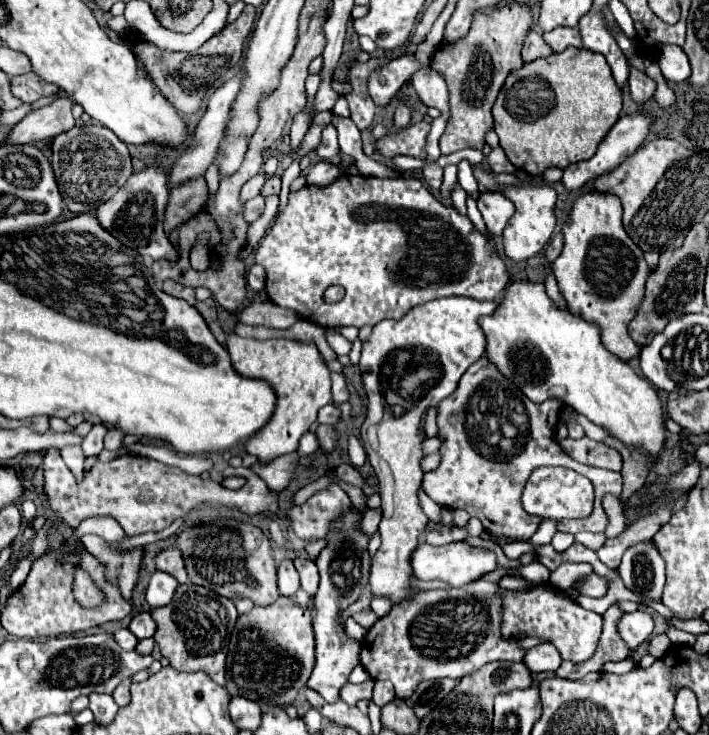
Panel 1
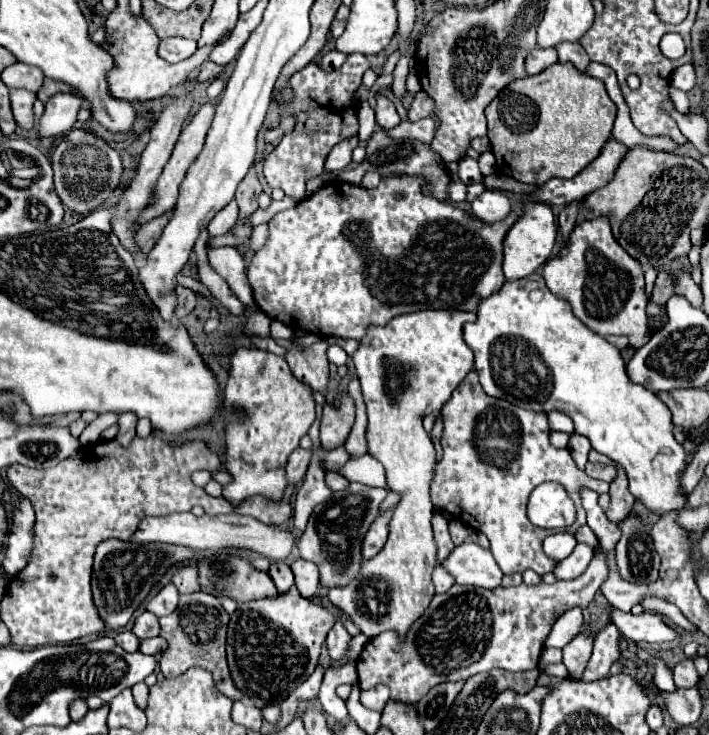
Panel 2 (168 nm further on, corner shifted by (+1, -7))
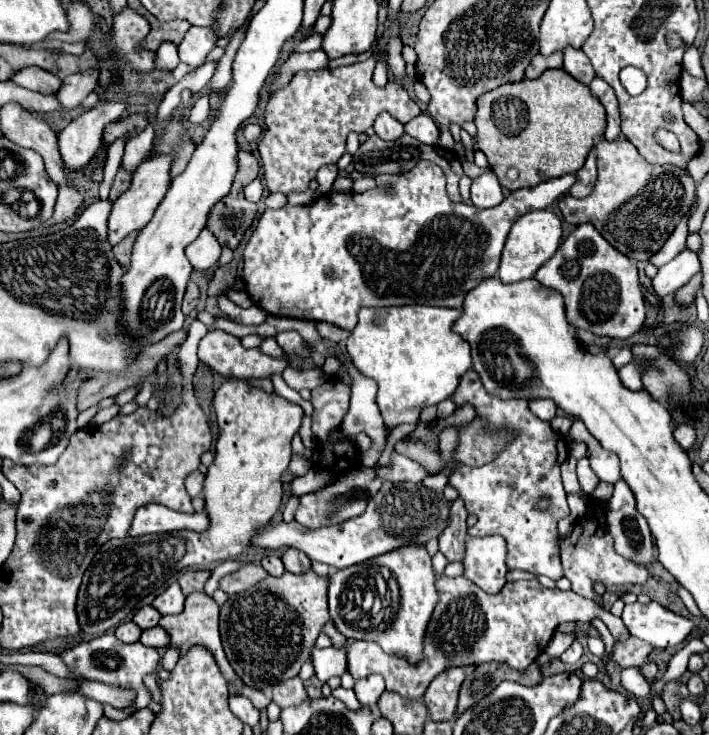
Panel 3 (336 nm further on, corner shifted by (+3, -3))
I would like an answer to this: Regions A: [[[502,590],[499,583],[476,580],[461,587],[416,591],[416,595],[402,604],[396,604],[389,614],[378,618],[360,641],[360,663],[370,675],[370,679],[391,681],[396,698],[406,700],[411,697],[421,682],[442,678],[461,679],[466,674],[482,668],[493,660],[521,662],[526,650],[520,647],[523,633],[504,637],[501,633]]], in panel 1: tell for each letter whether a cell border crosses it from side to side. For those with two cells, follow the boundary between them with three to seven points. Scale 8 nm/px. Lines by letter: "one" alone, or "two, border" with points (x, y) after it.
A: one

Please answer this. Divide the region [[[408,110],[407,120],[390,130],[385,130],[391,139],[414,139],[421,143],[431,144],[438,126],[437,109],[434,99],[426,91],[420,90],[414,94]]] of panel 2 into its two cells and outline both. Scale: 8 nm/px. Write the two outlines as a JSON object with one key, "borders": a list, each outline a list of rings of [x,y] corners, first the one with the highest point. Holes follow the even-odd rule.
{"borders":[[[[417,91],[414,94],[414,101],[411,104],[408,110],[407,120],[416,122],[425,117],[437,118],[435,101],[426,94],[426,91]]],[[[425,117],[419,121],[401,120],[401,122],[390,130],[385,130],[391,139],[414,139],[421,143],[431,144],[438,126],[438,120],[433,117]]]]}

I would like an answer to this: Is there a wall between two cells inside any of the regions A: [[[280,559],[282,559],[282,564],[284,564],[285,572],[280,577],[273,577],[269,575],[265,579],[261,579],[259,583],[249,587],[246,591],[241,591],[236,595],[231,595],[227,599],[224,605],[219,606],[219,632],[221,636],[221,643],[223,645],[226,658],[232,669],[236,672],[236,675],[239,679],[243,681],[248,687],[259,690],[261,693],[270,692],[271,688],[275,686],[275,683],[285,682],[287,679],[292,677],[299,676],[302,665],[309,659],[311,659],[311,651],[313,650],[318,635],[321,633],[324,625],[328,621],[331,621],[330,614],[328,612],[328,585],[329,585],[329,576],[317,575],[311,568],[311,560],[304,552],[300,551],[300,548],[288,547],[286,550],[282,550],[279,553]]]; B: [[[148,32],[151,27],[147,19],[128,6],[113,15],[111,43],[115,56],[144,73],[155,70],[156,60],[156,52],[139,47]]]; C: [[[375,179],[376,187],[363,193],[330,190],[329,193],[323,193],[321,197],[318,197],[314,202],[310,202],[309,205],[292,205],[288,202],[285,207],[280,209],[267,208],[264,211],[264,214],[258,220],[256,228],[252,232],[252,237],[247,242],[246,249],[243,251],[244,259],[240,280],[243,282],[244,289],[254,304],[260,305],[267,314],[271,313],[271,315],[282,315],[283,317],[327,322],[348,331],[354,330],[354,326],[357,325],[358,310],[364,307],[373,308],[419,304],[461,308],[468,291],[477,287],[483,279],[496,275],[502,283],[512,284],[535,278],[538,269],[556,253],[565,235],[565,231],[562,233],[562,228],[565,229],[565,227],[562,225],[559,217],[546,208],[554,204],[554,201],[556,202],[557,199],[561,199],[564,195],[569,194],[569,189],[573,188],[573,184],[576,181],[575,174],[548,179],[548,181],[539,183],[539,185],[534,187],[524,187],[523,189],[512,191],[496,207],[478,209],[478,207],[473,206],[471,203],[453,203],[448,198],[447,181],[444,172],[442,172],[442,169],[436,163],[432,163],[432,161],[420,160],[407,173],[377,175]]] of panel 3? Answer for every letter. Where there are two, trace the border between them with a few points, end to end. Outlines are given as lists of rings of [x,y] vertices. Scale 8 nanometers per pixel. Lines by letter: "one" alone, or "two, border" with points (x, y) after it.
A: two, border (311, 568), (297, 574), (288, 570), (285, 571)
B: one
C: two, border (546, 210), (544, 208), (530, 210), (523, 214), (509, 228), (500, 254), (496, 274)

